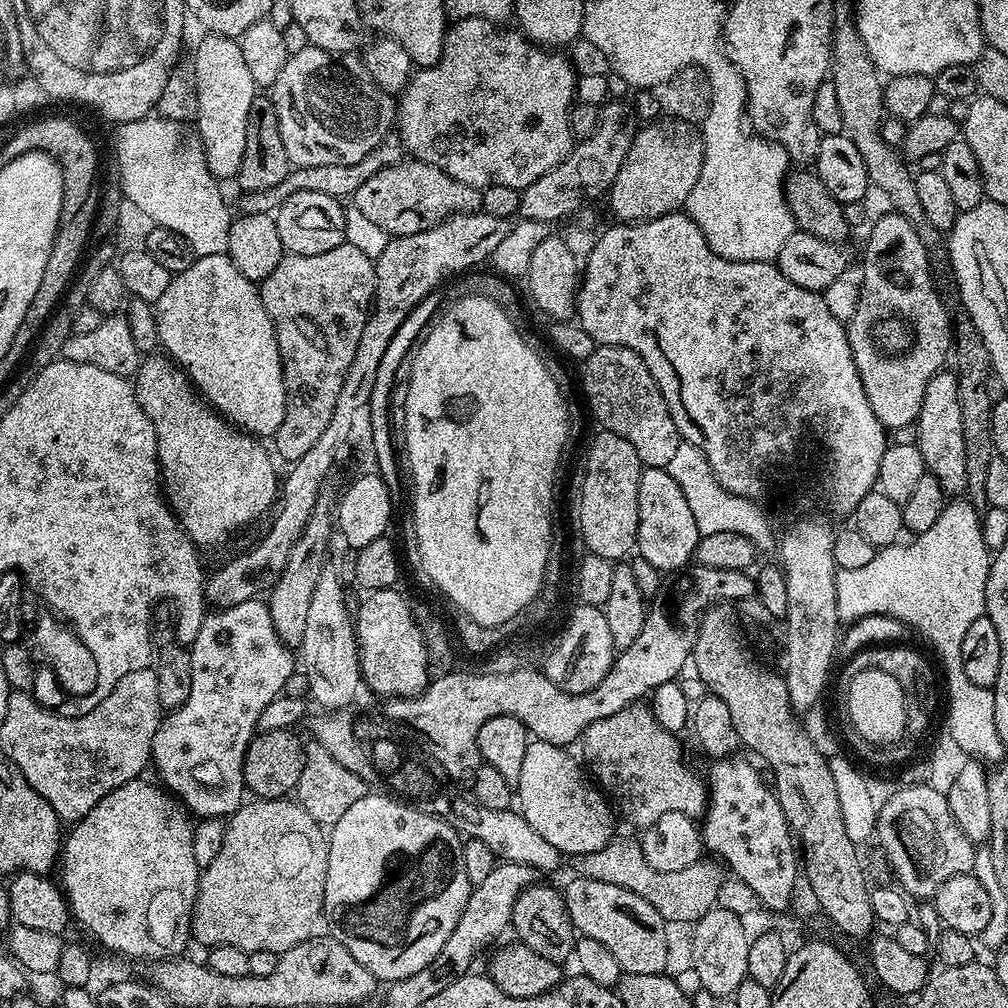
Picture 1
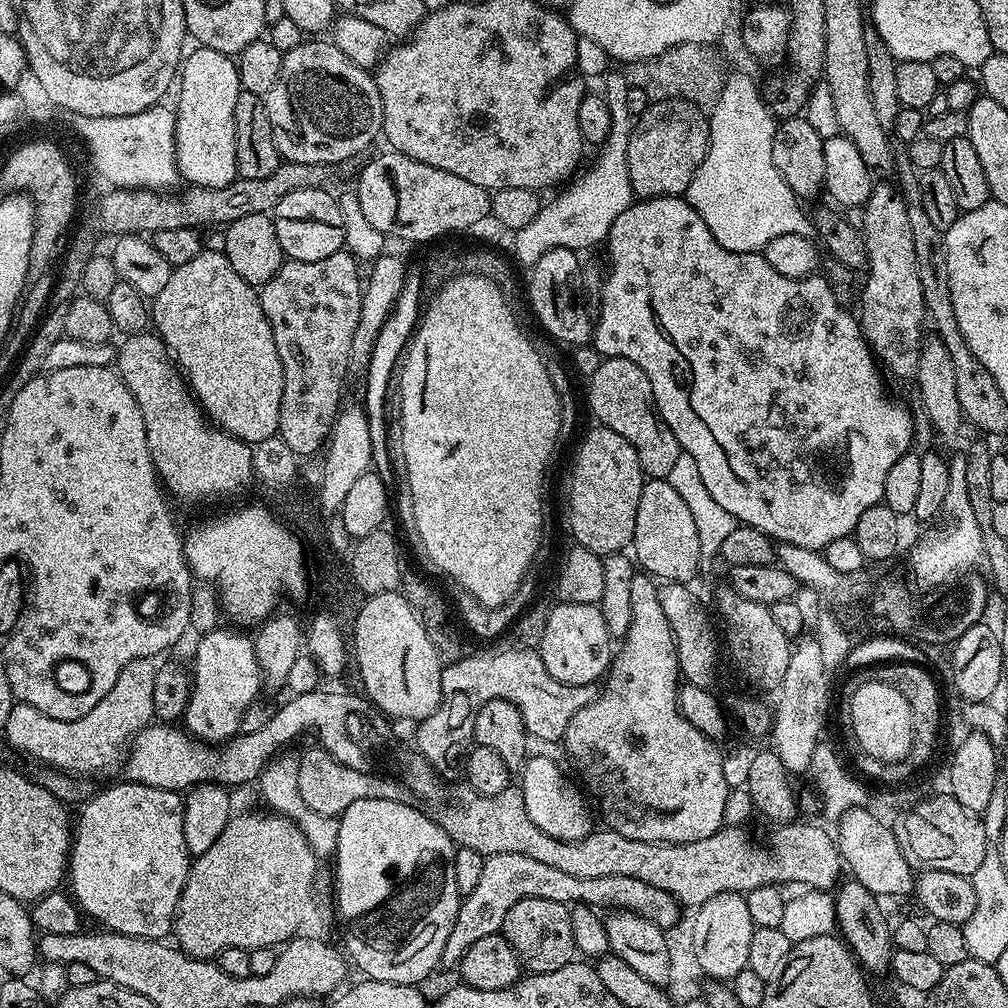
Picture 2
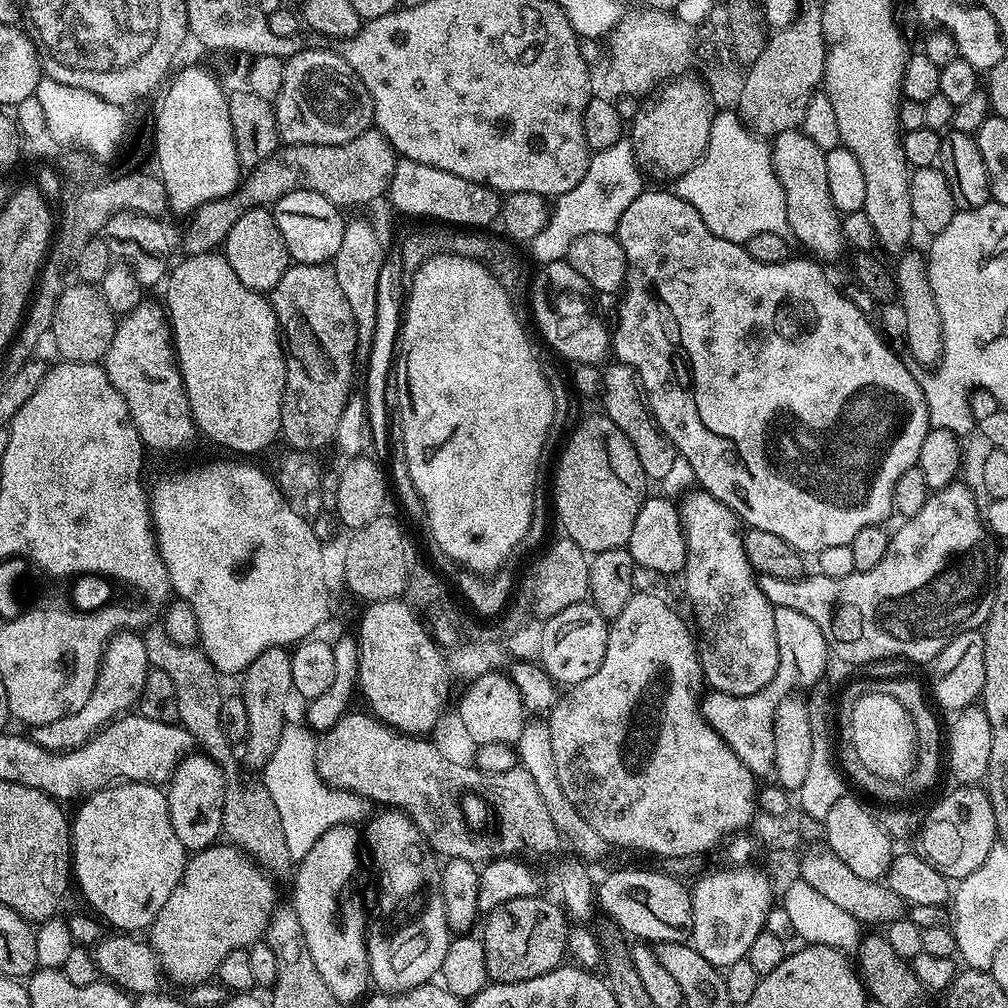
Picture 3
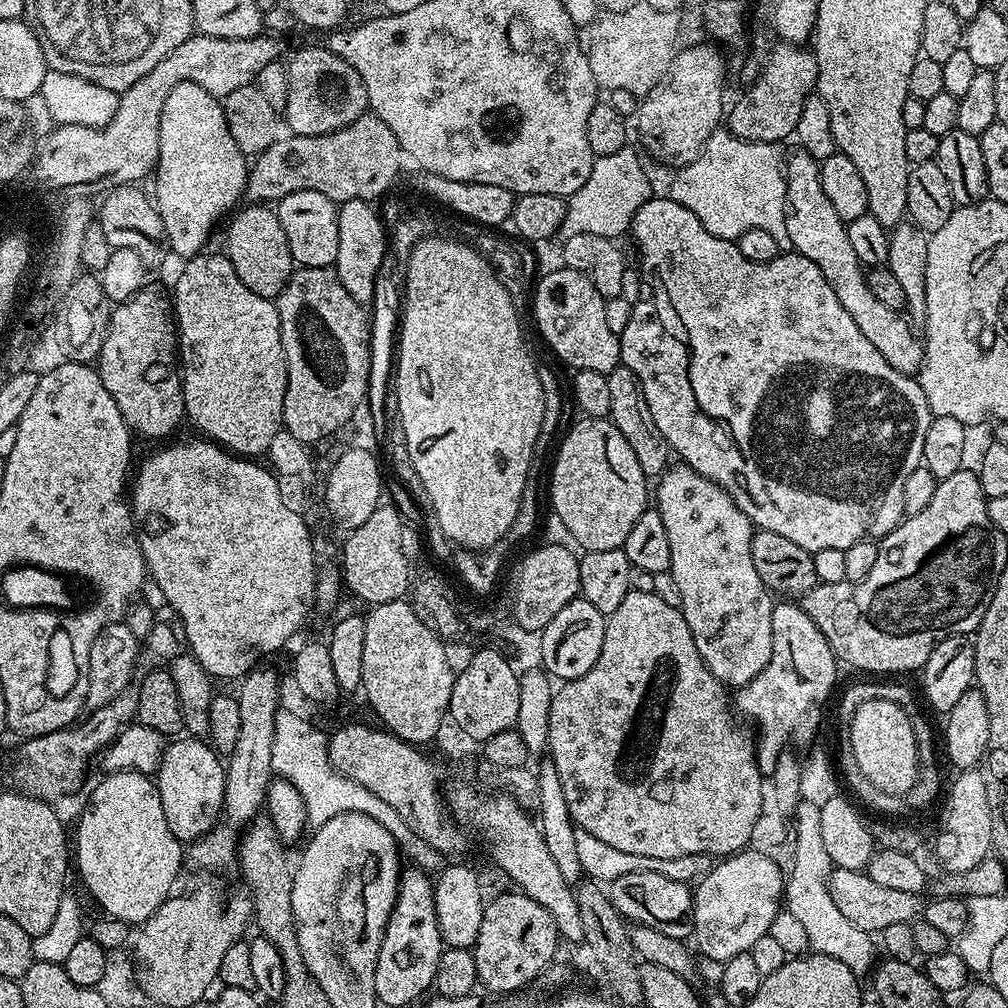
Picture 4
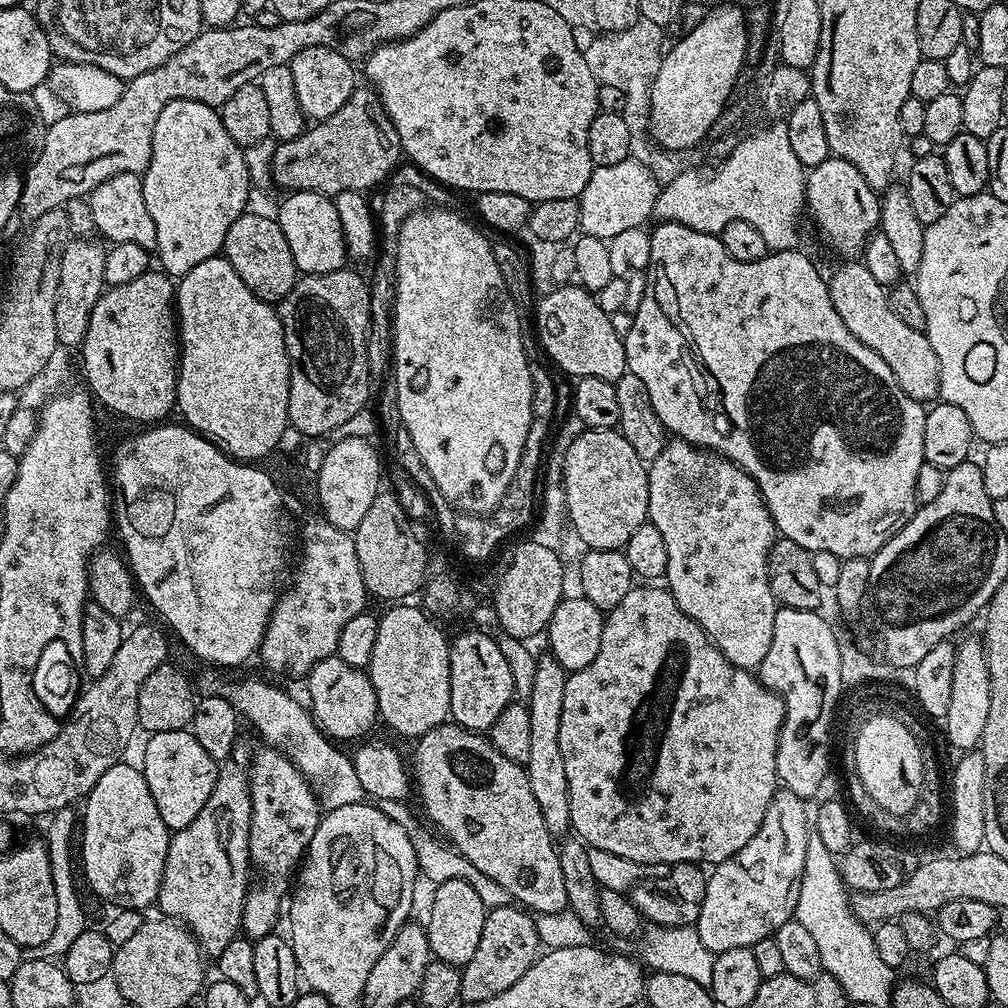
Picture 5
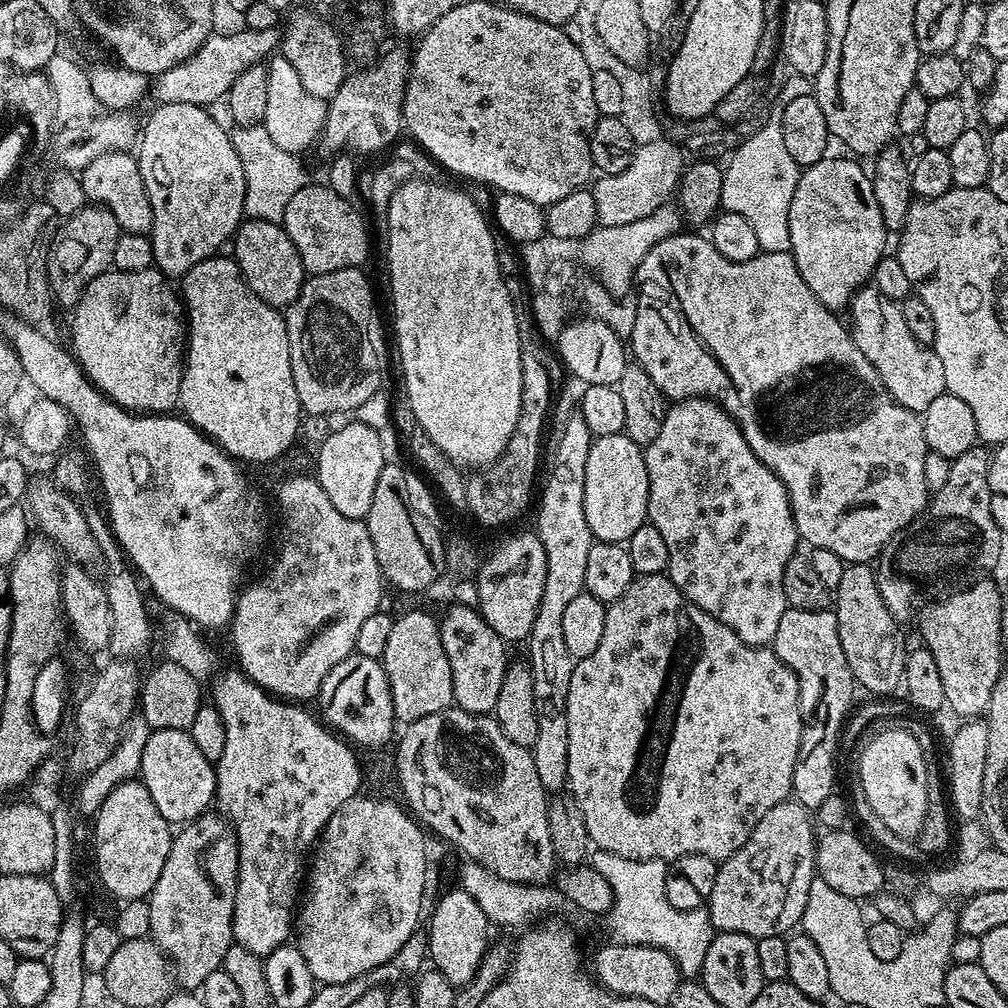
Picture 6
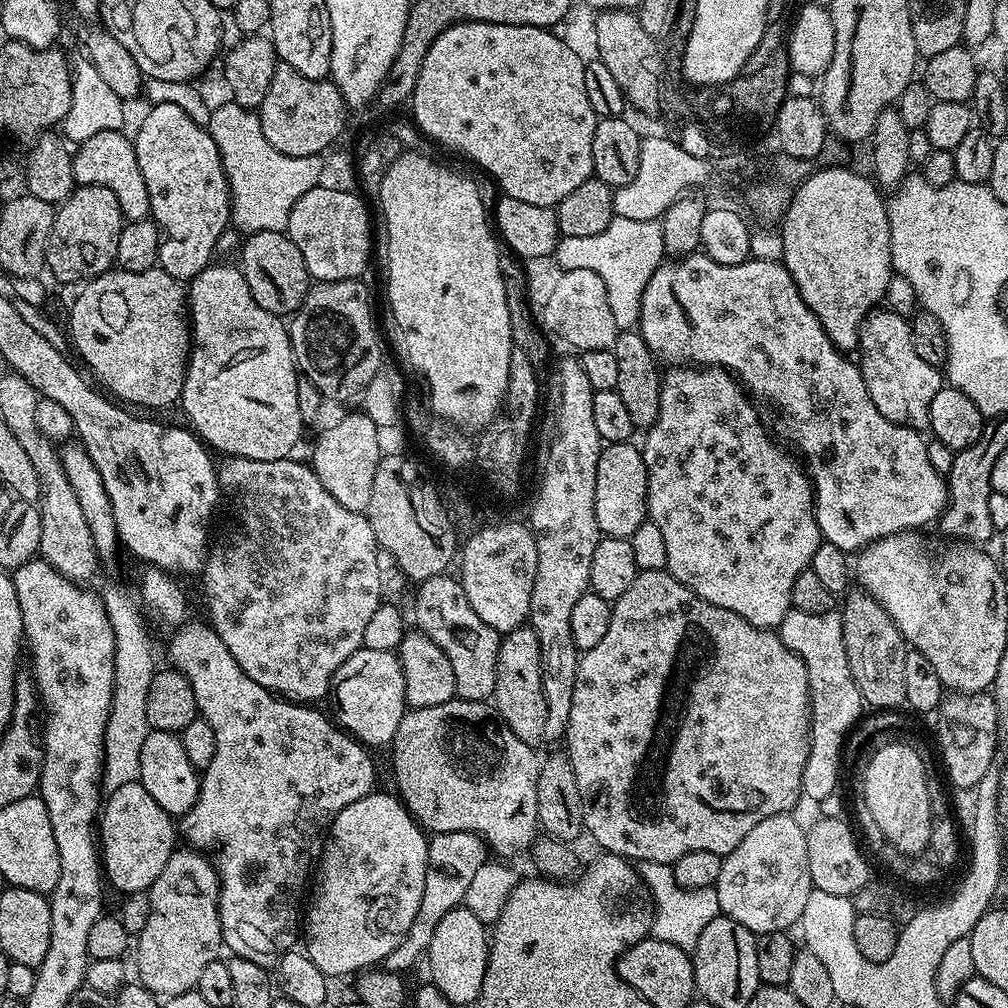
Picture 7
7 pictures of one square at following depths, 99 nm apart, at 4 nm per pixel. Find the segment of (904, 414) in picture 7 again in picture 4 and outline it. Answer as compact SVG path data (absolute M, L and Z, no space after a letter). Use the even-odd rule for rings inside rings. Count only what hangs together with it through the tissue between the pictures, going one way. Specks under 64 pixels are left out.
M796 150L792 157L787 157L784 165L786 234L790 234L792 239L791 251L810 258L810 262L822 270L826 282L832 284L834 294L838 294L838 302L846 306L846 314L858 322L858 330L866 334L874 350L878 350L882 358L894 366L894 370L915 377L924 367L925 345L917 333L917 337L912 333L913 325L901 313L890 310L890 306L882 306L882 302L874 298L866 269L850 246L847 223L839 216L823 189L820 167L821 161L803 150Z

